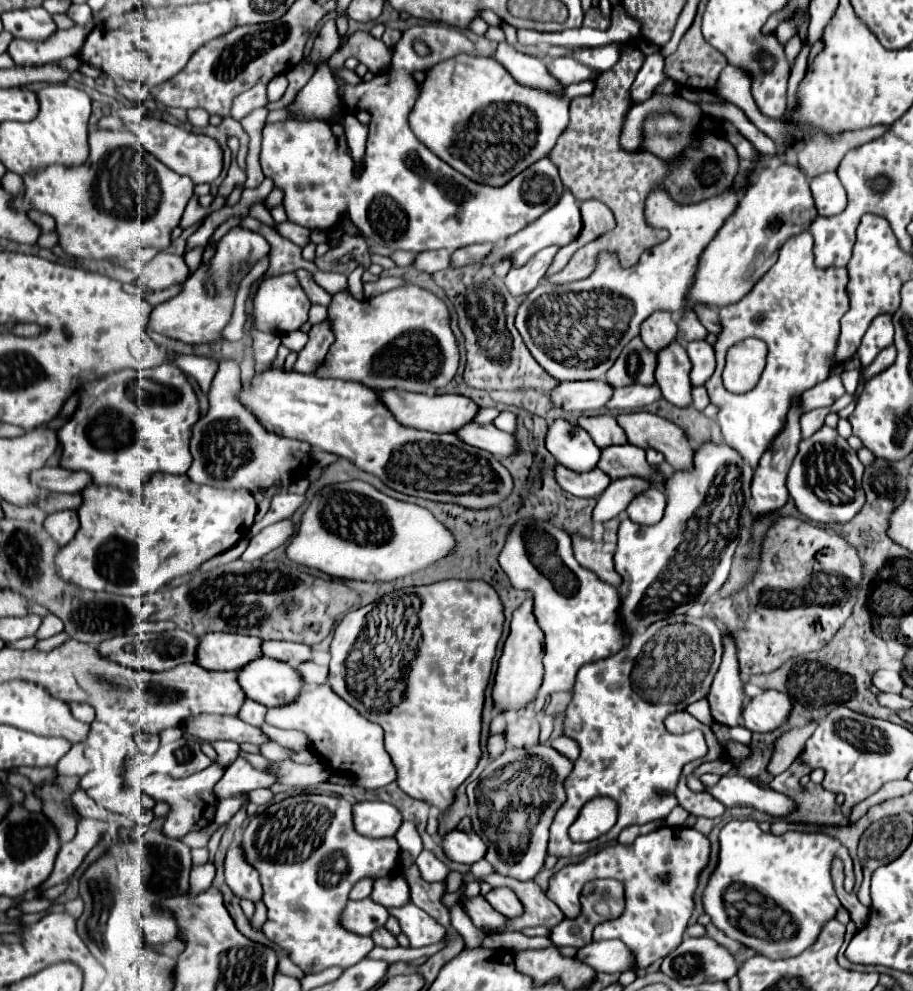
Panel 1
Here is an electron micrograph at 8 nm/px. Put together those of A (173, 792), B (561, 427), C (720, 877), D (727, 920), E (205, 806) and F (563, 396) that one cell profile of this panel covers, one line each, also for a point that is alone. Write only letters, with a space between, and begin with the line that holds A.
A E
B
C D
F

